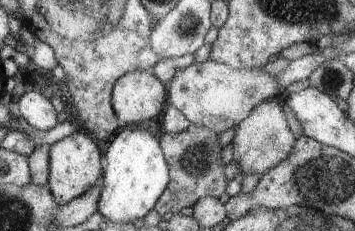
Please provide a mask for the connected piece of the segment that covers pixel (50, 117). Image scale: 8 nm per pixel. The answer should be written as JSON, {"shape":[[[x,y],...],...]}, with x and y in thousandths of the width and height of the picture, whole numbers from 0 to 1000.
{"shape":[[[79,398],[51,433],[51,485],[85,545],[104,563],[144,563],[166,537],[163,489],[141,433],[113,398]]]}

